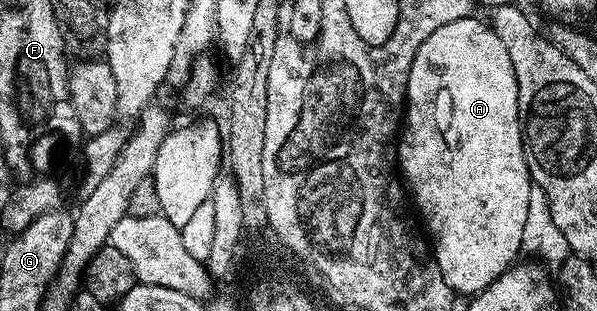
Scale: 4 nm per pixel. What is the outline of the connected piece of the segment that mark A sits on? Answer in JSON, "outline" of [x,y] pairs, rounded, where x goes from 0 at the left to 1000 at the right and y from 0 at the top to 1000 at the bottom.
{"outline":[[[802,51],[759,64],[759,77],[744,77],[739,90],[732,90],[732,103],[725,103],[725,116],[719,116],[719,129],[712,129],[712,141],[705,141],[705,154],[698,154],[692,219],[685,219],[678,376],[672,395],[672,441],[665,457],[665,534],[672,550],[673,582],[685,614],[687,646],[692,662],[695,646],[697,669],[709,675],[709,714],[715,723],[714,749],[725,781],[729,846],[739,862],[739,887],[745,887],[745,913],[752,913],[752,926],[764,949],[802,945],[812,926],[819,926],[826,900],[832,900],[864,852],[871,826],[868,817],[876,804],[876,762],[886,707],[886,605],[893,588],[876,486],[876,402],[869,395],[866,334],[866,244],[859,244],[859,206],[853,196],[853,167],[846,167],[846,141],[839,141],[829,93],[811,61],[807,71]]]}

